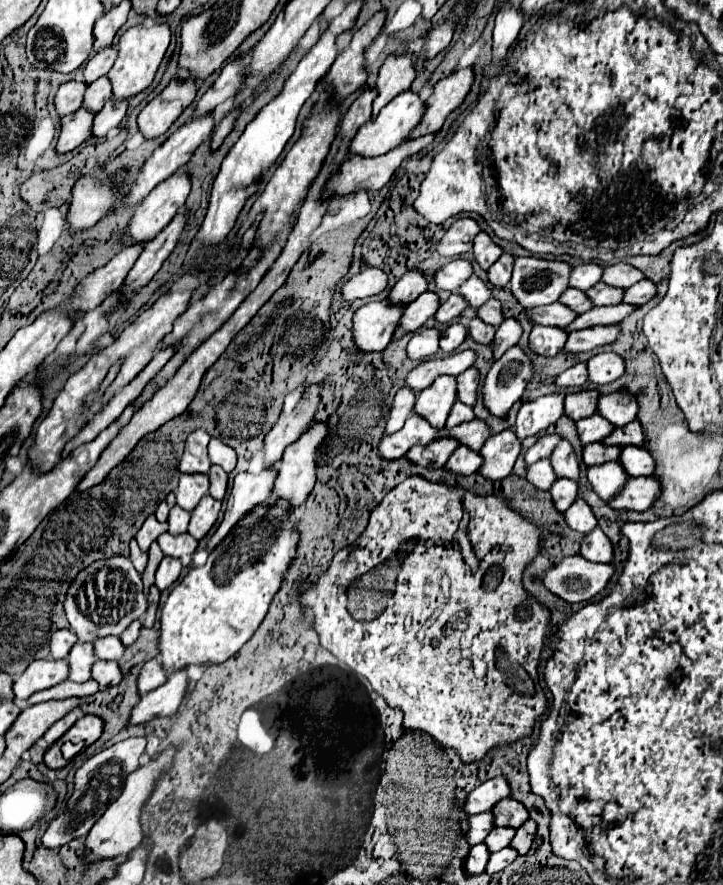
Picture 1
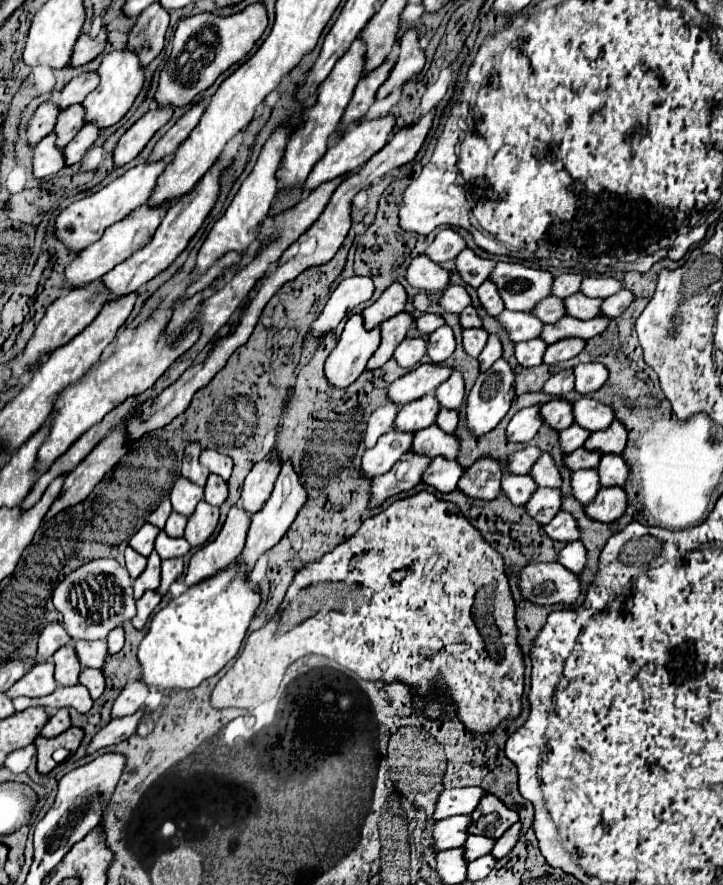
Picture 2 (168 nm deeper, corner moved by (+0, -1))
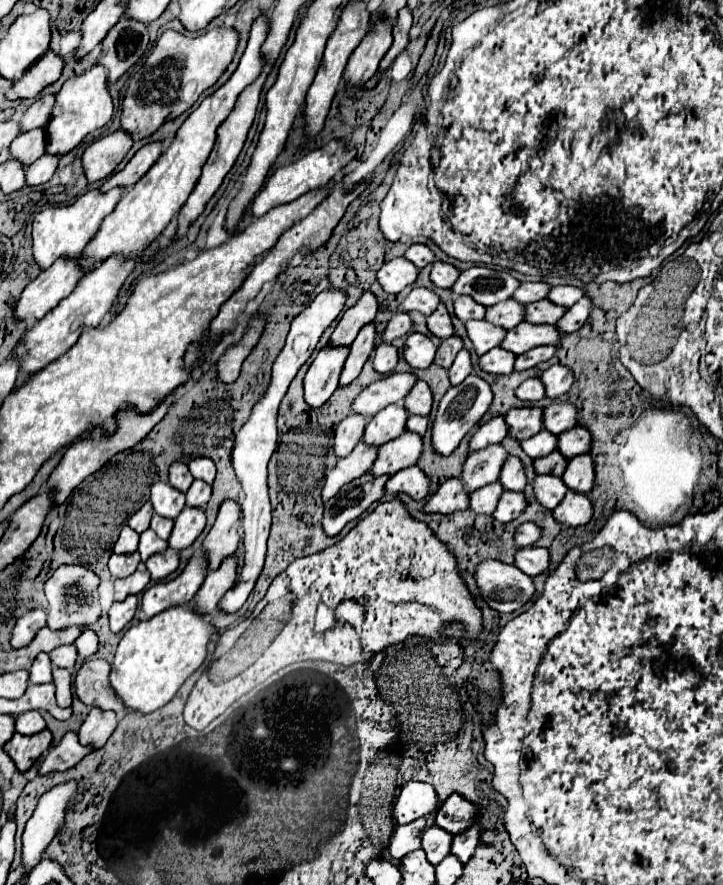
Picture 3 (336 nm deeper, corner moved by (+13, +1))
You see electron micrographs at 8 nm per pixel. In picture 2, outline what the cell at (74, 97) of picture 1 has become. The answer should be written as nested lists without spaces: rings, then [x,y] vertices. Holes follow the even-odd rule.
[[[43,103],[39,105],[39,109],[35,111],[35,115],[29,119],[25,131],[27,131],[27,145],[37,145],[45,135],[49,135],[53,131],[53,123],[59,115],[59,109],[53,103]]]

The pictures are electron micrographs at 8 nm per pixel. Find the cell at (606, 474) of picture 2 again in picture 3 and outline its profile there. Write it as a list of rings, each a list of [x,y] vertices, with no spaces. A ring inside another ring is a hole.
[[[576,455],[568,461],[568,469],[562,475],[562,481],[580,493],[590,493],[596,479],[596,465],[590,455]]]

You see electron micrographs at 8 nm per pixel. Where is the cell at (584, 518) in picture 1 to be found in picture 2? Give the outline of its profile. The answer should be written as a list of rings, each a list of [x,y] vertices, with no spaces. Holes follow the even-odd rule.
[[[559,511],[555,519],[551,519],[549,525],[545,525],[545,535],[551,535],[551,539],[569,543],[573,539],[579,539],[579,527],[577,527],[577,521],[569,513]]]

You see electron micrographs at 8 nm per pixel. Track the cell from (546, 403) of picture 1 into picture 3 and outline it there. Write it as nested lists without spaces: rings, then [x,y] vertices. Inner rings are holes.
[[[494,417],[488,423],[480,425],[480,429],[474,433],[474,437],[470,441],[470,451],[484,449],[492,443],[502,443],[502,439],[506,435],[508,435],[508,423],[504,421],[504,417]]]

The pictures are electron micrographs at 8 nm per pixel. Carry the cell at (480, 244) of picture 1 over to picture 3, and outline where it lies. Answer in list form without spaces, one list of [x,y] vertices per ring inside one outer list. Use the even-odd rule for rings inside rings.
[[[434,261],[434,267],[432,267],[432,273],[430,273],[430,279],[436,287],[442,287],[442,289],[452,289],[452,285],[456,283],[456,279],[460,277],[460,269],[456,269],[454,265],[450,263],[444,263],[444,261]]]

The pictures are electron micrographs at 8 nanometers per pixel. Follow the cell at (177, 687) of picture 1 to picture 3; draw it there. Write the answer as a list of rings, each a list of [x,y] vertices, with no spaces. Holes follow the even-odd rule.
[[[70,731],[64,735],[64,739],[60,743],[56,743],[48,751],[48,755],[44,757],[44,761],[40,765],[40,775],[52,773],[52,771],[66,771],[66,769],[74,767],[90,751],[92,751],[92,745],[84,747],[78,739],[78,733]]]

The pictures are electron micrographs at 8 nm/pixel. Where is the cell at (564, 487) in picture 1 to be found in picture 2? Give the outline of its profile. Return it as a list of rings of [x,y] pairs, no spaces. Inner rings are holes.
[[[541,487],[533,491],[529,503],[525,503],[525,509],[537,523],[547,525],[559,513],[559,505],[561,505],[561,491]]]

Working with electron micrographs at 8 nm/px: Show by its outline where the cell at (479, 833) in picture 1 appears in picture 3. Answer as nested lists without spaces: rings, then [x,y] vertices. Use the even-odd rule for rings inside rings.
[[[424,817],[412,821],[408,825],[396,825],[392,841],[390,841],[390,847],[388,847],[392,857],[402,859],[408,853],[420,849],[422,847],[422,835],[424,835],[426,829],[428,829],[428,825],[426,825]]]

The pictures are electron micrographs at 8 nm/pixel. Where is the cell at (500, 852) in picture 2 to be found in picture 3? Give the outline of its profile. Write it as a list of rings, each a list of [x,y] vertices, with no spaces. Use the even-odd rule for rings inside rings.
[[[472,825],[472,829],[468,829],[466,833],[462,835],[454,835],[454,841],[452,841],[452,853],[462,861],[462,863],[468,863],[476,851],[476,847],[480,845],[480,835],[482,835],[482,829],[478,829],[478,825]]]

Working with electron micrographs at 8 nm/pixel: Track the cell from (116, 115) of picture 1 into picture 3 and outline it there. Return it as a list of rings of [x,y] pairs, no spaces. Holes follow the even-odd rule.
[[[42,155],[40,159],[36,159],[30,167],[28,167],[28,181],[26,185],[30,187],[38,187],[46,181],[50,181],[50,177],[54,175],[56,167],[58,167],[58,161],[60,161],[60,155]]]

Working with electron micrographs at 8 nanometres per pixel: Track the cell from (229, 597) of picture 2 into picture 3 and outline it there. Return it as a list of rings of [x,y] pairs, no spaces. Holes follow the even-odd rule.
[[[192,603],[174,605],[148,621],[136,621],[118,643],[112,661],[110,683],[128,709],[150,713],[166,705],[182,683],[206,661],[208,643],[216,631],[210,615],[194,609]]]

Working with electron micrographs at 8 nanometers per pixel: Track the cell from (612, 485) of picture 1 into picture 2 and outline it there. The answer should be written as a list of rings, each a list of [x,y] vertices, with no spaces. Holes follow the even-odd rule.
[[[585,469],[585,471],[573,471],[571,473],[571,489],[573,489],[573,497],[581,503],[587,505],[595,499],[597,491],[599,491],[599,479],[597,479],[597,471],[595,469]]]

